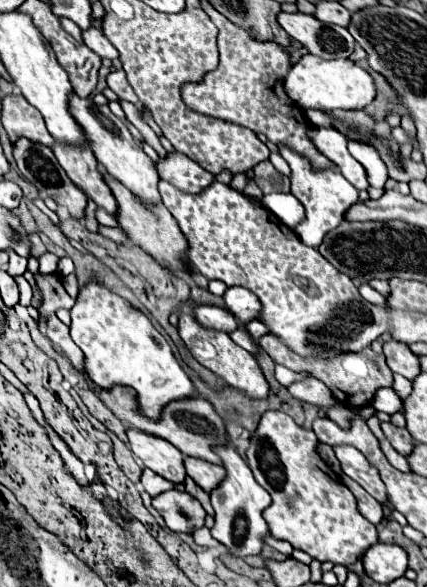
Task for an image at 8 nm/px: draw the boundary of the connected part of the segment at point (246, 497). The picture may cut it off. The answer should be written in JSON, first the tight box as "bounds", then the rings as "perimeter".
{"bounds":[211,435,271,557],"perimeter":[[[227,435],[223,445],[213,447],[213,451],[221,457],[225,467],[225,479],[211,491],[211,505],[215,509],[215,525],[211,535],[221,541],[231,555],[247,557],[257,555],[263,549],[263,535],[267,533],[267,523],[261,511],[271,503],[269,493],[255,481],[253,471],[249,469],[245,457],[237,451],[233,439]]]}

